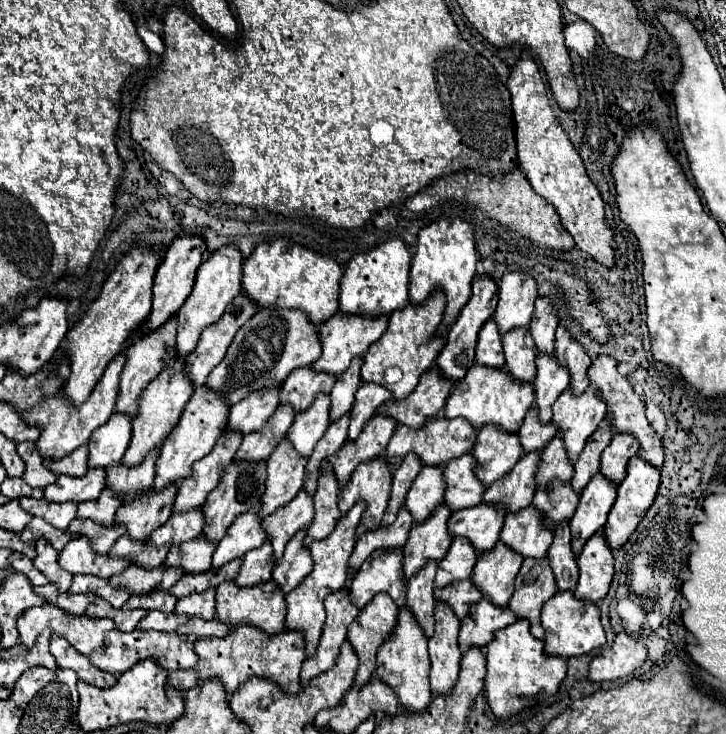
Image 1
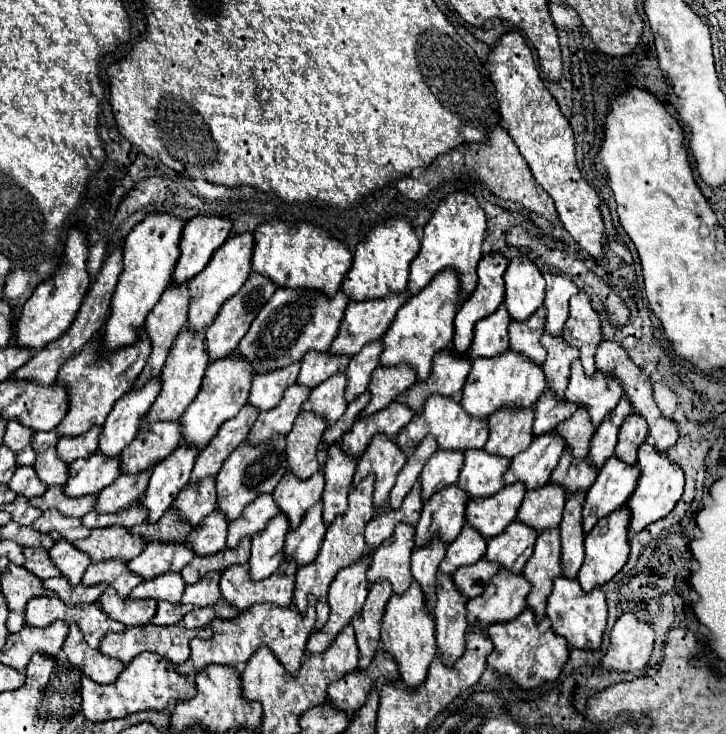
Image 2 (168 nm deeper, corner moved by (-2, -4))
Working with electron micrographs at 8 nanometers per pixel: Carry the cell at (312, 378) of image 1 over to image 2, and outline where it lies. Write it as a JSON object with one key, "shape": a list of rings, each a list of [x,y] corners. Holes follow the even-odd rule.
{"shape":[[[309,351],[301,361],[301,371],[297,377],[297,383],[303,387],[317,387],[319,383],[327,381],[339,371],[339,359],[329,353],[317,353]]]}

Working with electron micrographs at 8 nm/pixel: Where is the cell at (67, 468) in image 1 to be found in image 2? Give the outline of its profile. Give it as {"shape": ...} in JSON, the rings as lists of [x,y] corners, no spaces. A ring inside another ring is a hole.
{"shape":[[[93,427],[87,431],[87,435],[79,435],[75,439],[63,437],[57,443],[57,455],[63,463],[71,465],[75,459],[87,459],[97,451],[97,437],[101,433],[101,427]]]}

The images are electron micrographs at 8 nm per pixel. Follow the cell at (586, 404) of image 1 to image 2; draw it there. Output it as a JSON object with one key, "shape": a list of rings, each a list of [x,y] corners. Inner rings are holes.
{"shape":[[[579,361],[571,365],[571,379],[565,391],[565,401],[587,409],[593,427],[599,427],[603,417],[615,409],[621,397],[623,389],[617,379],[611,379],[599,371],[593,377],[585,377]]]}

